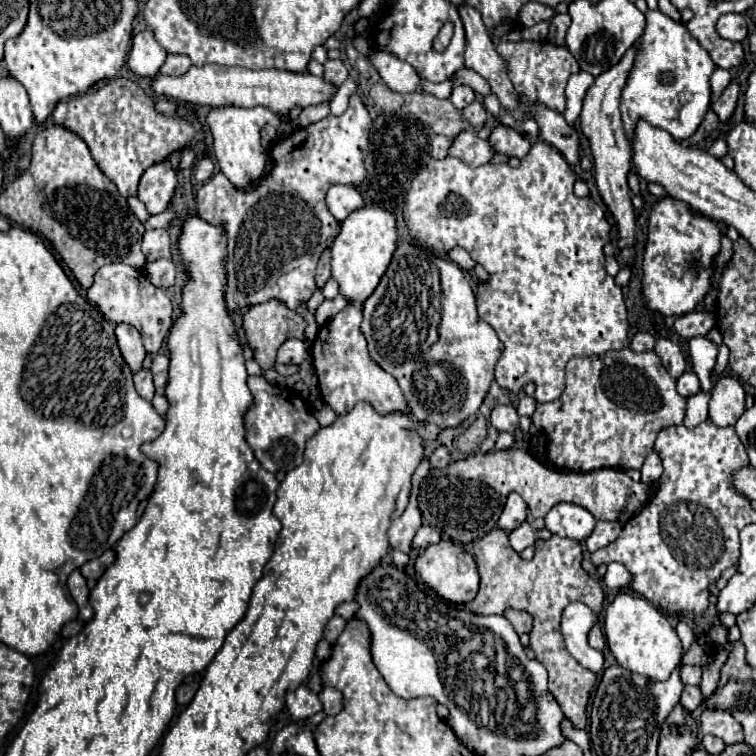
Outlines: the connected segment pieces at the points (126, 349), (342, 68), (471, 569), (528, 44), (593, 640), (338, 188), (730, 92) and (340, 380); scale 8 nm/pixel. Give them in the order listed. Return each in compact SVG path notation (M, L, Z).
M120 323L120 325L116 325L116 339L118 339L118 347L122 351L122 357L130 365L132 373L142 369L142 361L146 357L146 349L142 345L142 337L140 337L138 329L134 329L132 325Z
M330 59L330 61L324 63L324 79L326 81L334 83L336 87L340 87L346 77L348 77L348 69L346 69L346 65L340 59L336 59L336 61Z
M440 541L440 543L424 549L416 559L416 575L430 589L434 589L440 597L444 597L452 603L468 603L478 593L480 577L478 577L476 561L466 549L462 549L460 545L454 545L452 541Z
M502 41L496 45L496 51L506 61L508 77L514 83L516 91L524 93L524 97L528 97L528 101L540 101L540 103L548 105L550 109L564 113L566 83L568 83L570 75L580 71L576 59L572 57L572 53L566 47L556 47L556 45L550 45L548 41L516 41L516 43Z
M596 623L596 625L592 627L592 631L590 631L590 635L588 635L588 643L590 643L590 647L594 647L594 649L598 649L598 651L604 651L606 641L602 630L602 624Z
M334 185L328 195L326 195L326 205L330 209L330 213L338 219L344 221L352 211L364 207L362 195L348 185Z
M730 83L726 87L726 91L712 103L712 111L718 115L718 119L724 123L730 119L730 115L734 113L734 107L736 107L736 101L738 101L738 93L740 93L740 87L736 83Z
M346 305L332 321L320 327L310 349L322 399L334 409L336 415L348 413L348 409L352 409L352 405L356 405L358 401L372 403L378 413L390 413L392 409L406 409L406 399L398 381L370 357L368 343L360 331L360 325L362 325L362 307Z

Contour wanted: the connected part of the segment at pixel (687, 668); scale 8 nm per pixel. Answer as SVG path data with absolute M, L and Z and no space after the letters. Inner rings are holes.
M684 665L682 671L682 683L684 685L698 685L702 681L702 667L696 667L696 665Z

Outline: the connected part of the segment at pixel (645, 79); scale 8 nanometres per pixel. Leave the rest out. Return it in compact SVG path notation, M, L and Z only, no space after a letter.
M658 9L646 13L646 29L638 39L636 49L638 53L634 59L634 67L628 73L628 81L620 97L620 111L622 111L622 121L624 121L628 139L632 137L632 131L638 119L646 119L650 125L666 129L676 141L688 139L690 135L694 135L694 131L698 129L698 125L702 123L710 107L710 77L716 69L714 61L708 57L706 49L688 33L684 23L670 19Z

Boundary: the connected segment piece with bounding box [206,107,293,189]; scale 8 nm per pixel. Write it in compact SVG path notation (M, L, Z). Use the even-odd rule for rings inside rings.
M216 107L206 117L212 135L214 135L214 153L218 159L218 169L226 175L226 179L238 187L252 187L258 183L266 171L268 171L268 153L260 147L260 129L267 123L277 129L278 137L290 135L293 130L289 124L288 117L280 117L264 107L254 109L238 109L238 107Z

